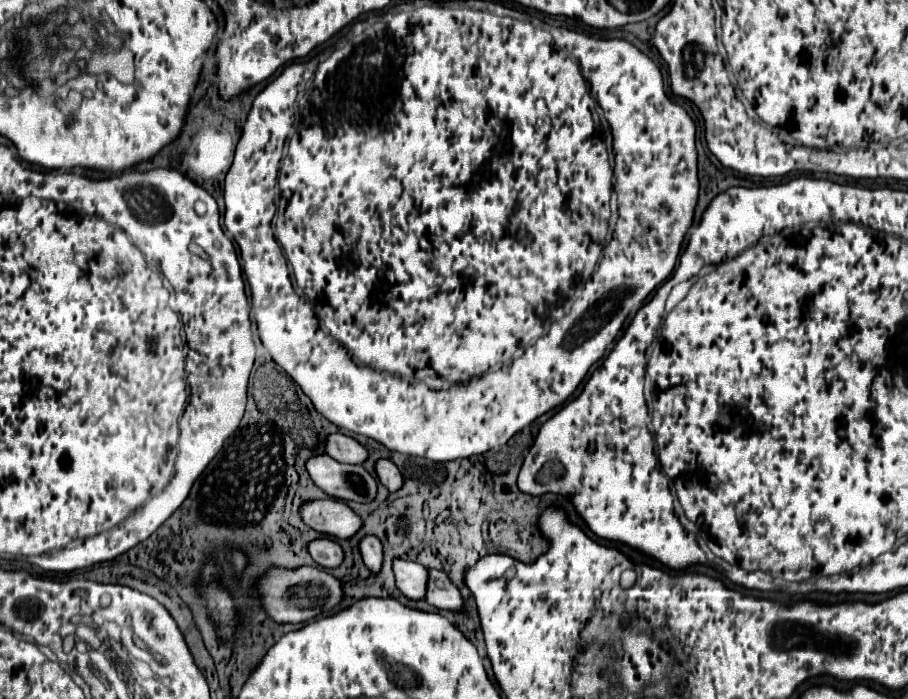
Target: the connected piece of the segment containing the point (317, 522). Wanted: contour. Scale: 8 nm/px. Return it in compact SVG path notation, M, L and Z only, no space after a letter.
M332 498L308 502L300 514L304 516L304 522L316 532L330 534L340 540L352 538L364 526L364 520L350 506Z

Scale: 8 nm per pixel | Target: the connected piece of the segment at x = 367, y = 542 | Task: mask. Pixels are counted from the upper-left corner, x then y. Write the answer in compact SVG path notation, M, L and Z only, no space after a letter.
M366 536L360 544L364 552L364 564L372 574L380 574L382 570L382 544L376 536Z

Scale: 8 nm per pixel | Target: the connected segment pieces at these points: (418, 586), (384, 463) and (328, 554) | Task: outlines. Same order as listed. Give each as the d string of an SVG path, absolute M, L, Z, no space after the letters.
M394 560L394 574L398 582L398 590L410 600L426 600L426 582L428 568L418 562Z
M378 460L378 464L376 464L376 474L378 474L380 482L382 482L390 492L396 492L396 490L402 488L404 478L402 478L400 470L396 468L396 464L394 464L392 460Z
M330 538L314 540L314 544L310 546L310 556L324 568L338 568L344 560L342 546Z

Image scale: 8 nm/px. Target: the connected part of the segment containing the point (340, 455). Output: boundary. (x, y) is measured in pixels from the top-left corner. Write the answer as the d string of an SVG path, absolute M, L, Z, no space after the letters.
M344 434L328 436L326 454L332 456L334 460L346 462L346 464L362 464L368 458L368 450L360 442L356 442L350 436L344 436Z

